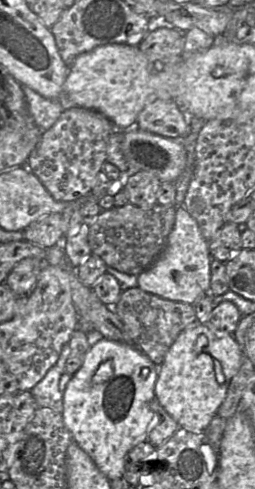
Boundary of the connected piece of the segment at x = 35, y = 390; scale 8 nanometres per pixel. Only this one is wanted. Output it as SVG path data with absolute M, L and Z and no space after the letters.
M66 344L62 348L56 364L51 367L44 378L30 390L38 407L50 408L61 415L63 412L63 392L59 390L59 380L65 373L65 365L70 352L70 346Z

